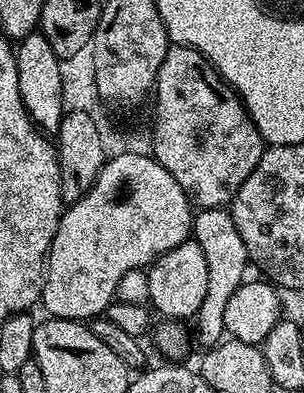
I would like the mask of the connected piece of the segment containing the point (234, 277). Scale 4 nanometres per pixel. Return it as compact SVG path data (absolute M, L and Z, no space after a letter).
M209 208L200 209L194 214L193 218L193 231L192 238L199 243L199 247L203 250L203 255L207 260L207 293L204 295L204 301L200 305L200 309L197 312L194 320L195 331L193 333L197 342L202 344L203 347L215 345L218 341L222 340L225 335L224 327L224 315L227 302L231 295L235 293L239 286L241 286L246 278L245 271L249 268L248 253L243 244L243 237L239 233L239 229L235 226L233 214L226 208Z

